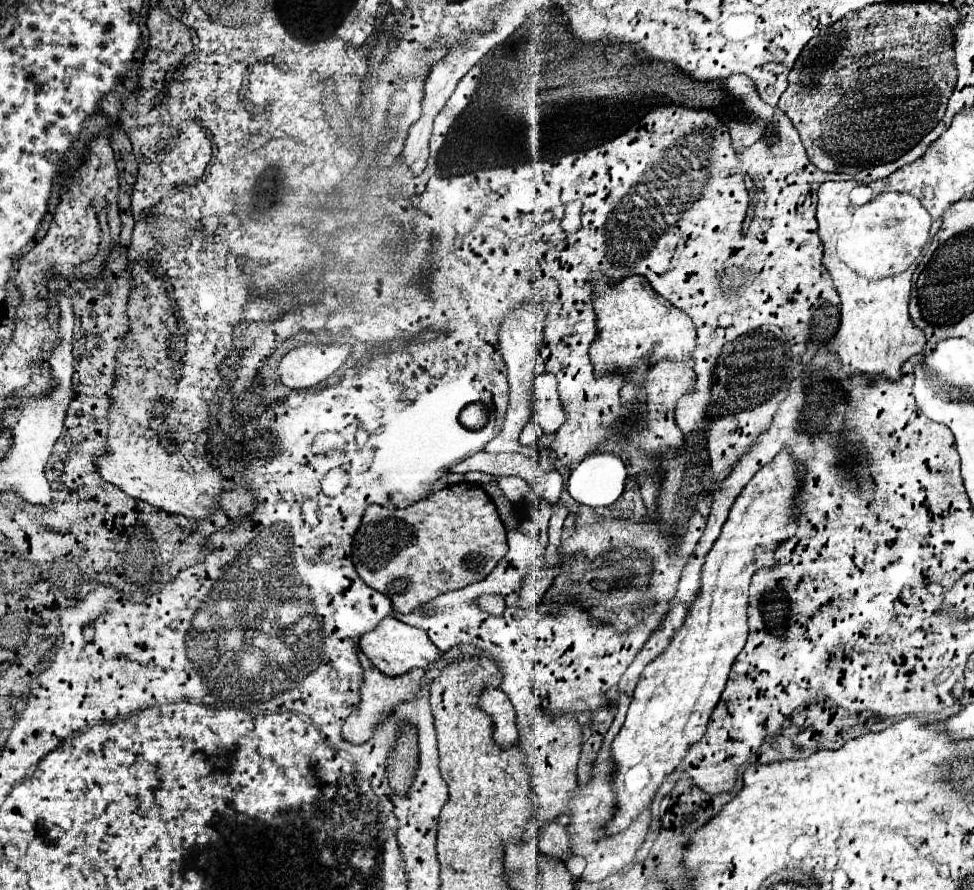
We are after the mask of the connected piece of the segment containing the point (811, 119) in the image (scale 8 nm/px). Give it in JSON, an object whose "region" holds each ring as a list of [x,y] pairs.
{"region":[[[896,1],[868,5],[844,15],[840,21],[830,25],[826,33],[818,33],[810,39],[802,49],[788,75],[788,89],[782,93],[778,107],[792,119],[802,137],[808,159],[818,169],[854,175],[866,169],[866,163],[872,167],[888,159],[892,161],[892,157],[910,151],[912,145],[920,143],[922,137],[940,123],[934,123],[934,117],[944,117],[948,99],[956,85],[954,43],[950,53],[944,55],[944,63],[938,63],[938,59],[922,59],[918,39],[914,41],[914,37],[908,37],[908,11],[916,11],[918,7],[924,7],[924,3]]]}

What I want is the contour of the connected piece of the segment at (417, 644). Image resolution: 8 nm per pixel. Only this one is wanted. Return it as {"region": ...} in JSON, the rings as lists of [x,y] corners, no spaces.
{"region":[[[384,617],[372,631],[364,633],[364,637],[360,637],[360,649],[374,663],[376,669],[380,669],[390,677],[406,673],[410,669],[426,669],[428,663],[440,659],[440,651],[432,645],[426,631],[404,625],[396,617]]]}

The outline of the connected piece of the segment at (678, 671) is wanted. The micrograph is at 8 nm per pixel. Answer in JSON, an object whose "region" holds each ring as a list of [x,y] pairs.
{"region":[[[780,453],[780,457],[774,457],[770,465],[764,465],[750,479],[750,483],[742,489],[742,493],[734,501],[728,521],[724,523],[724,529],[702,567],[702,593],[690,607],[684,627],[674,635],[670,647],[662,655],[658,655],[640,675],[638,687],[628,709],[626,723],[612,743],[612,759],[616,763],[616,771],[612,775],[612,789],[616,793],[618,813],[616,817],[610,819],[606,831],[616,833],[620,829],[626,829],[644,809],[648,809],[658,787],[664,783],[666,777],[670,777],[670,773],[682,761],[690,745],[704,737],[706,723],[716,703],[720,701],[730,667],[736,655],[746,645],[750,579],[758,569],[774,565],[774,551],[782,545],[782,541],[792,537],[792,533],[798,527],[798,515],[802,511],[796,507],[794,493],[800,491],[802,471],[804,467],[798,461],[794,461],[788,453]]]}

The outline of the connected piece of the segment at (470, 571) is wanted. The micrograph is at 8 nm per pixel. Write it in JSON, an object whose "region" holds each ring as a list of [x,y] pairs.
{"region":[[[470,483],[450,485],[434,491],[426,499],[420,499],[406,509],[388,511],[376,505],[368,505],[352,541],[352,561],[360,579],[372,589],[388,595],[392,599],[394,611],[398,613],[412,613],[442,593],[482,581],[498,565],[506,551],[506,529],[496,513],[494,503],[480,485]]]}

